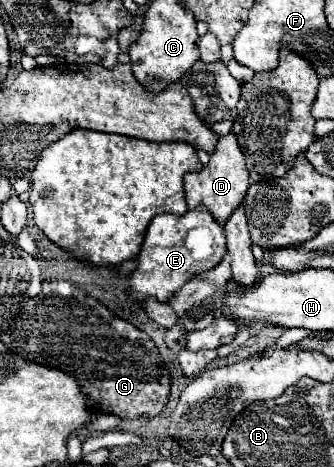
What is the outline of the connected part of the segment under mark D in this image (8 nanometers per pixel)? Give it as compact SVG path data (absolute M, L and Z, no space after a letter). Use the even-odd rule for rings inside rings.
M230 132L228 136L222 136L214 154L210 156L210 164L202 168L200 172L192 172L184 176L184 190L186 190L186 202L188 208L196 208L198 204L204 204L216 222L226 224L230 212L244 200L248 190L248 170L244 166L244 154L236 142L236 136Z

